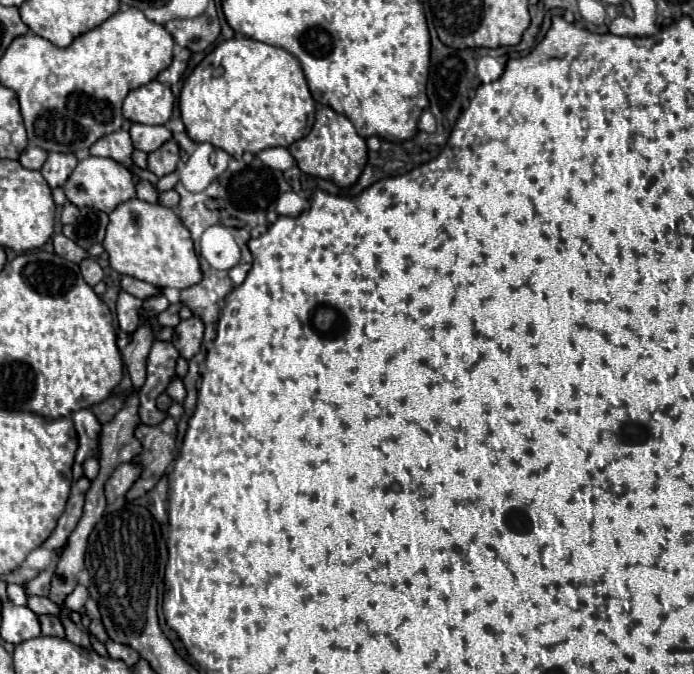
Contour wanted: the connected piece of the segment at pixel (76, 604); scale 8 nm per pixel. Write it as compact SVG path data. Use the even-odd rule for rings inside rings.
M77 584L75 590L65 598L65 606L71 610L81 610L85 606L85 600L89 598L89 592L83 584Z

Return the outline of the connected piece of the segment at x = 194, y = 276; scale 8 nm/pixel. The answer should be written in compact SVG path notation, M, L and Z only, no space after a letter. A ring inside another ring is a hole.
M131 198L119 204L109 214L109 226L103 240L103 248L109 254L109 266L123 276L149 282L157 288L189 288L203 280L199 258L193 248L193 240L175 212L161 204L149 204L139 198Z

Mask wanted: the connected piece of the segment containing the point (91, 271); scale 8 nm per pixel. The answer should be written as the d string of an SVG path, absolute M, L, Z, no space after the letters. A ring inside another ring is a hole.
M85 258L79 266L81 266L81 274L83 274L83 278L85 278L85 282L89 286L95 286L95 284L99 284L103 280L103 270L95 260Z

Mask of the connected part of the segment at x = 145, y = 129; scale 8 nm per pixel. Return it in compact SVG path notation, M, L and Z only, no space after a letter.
M133 124L131 130L131 140L133 140L133 146L137 150L143 150L143 152L155 152L159 150L167 140L173 138L171 130L167 126L145 126L145 124Z

